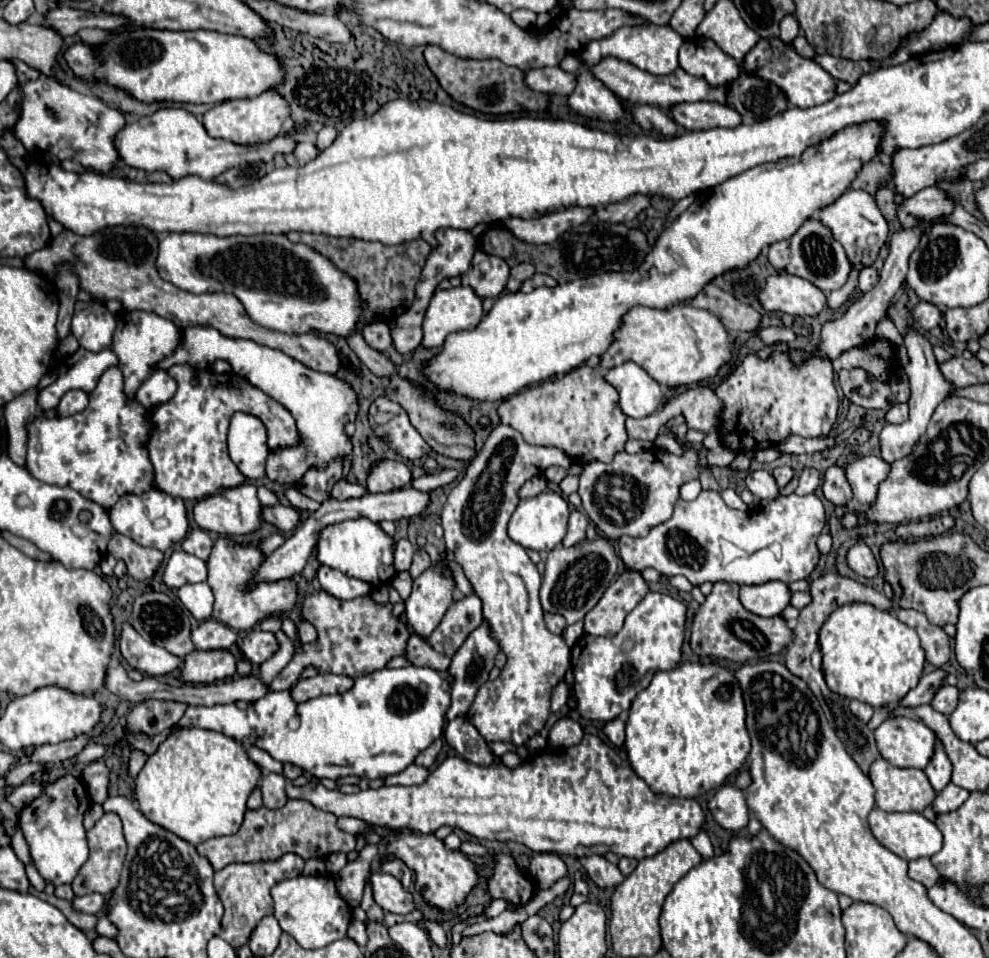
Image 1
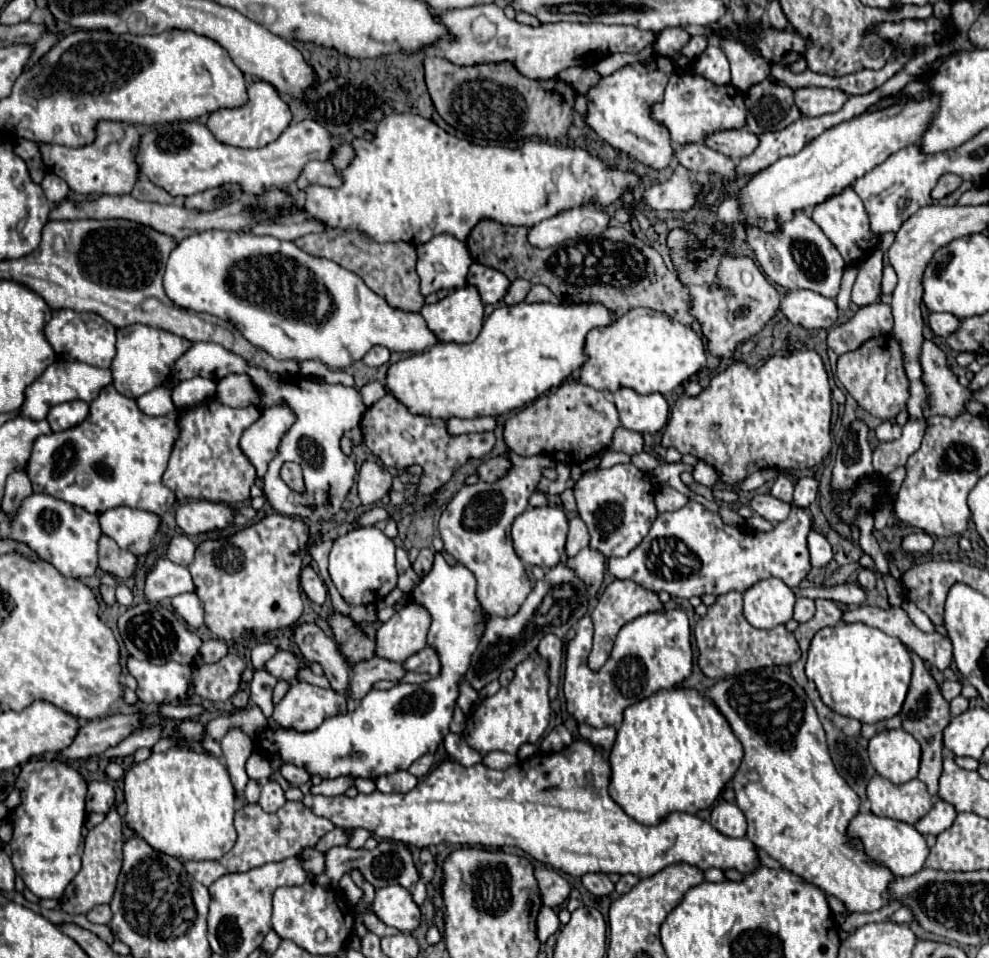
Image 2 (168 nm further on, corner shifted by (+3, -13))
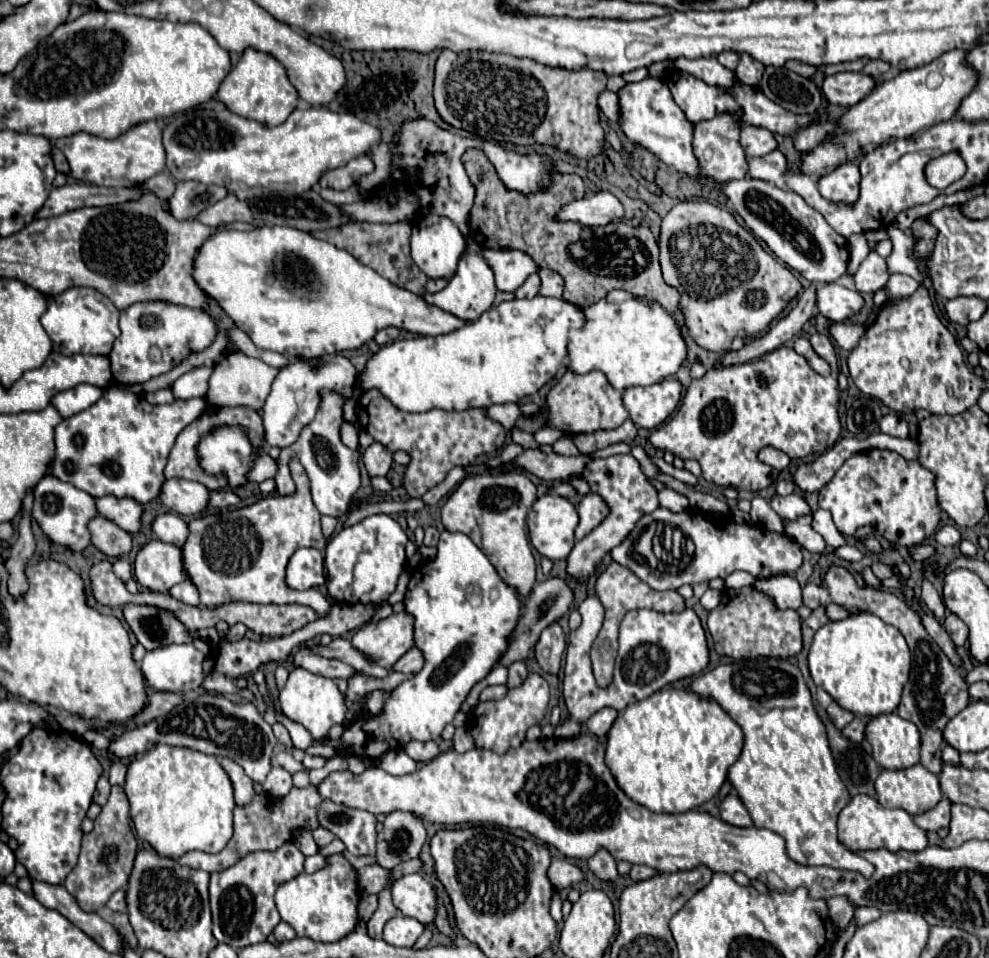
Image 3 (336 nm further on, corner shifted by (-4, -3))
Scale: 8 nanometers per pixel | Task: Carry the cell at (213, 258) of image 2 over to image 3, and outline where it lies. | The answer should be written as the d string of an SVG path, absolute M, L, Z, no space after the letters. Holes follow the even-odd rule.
M282 225L260 227L248 233L228 229L218 231L200 247L192 275L198 287L218 301L236 327L246 331L258 349L276 351L286 357L304 355L306 359L320 359L346 349L358 349L386 327L398 327L418 335L444 335L466 325L466 321L456 315L426 303L420 295L388 283L350 253L312 237L306 231Z

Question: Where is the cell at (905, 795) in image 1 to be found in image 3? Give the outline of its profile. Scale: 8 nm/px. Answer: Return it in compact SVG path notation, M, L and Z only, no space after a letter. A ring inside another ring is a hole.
M920 763L896 771L884 769L876 779L876 795L880 805L904 809L910 815L930 811L944 797L938 775Z

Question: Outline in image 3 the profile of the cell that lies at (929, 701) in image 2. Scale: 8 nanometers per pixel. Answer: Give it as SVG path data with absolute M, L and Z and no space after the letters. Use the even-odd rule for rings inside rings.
M838 565L828 567L828 571L824 573L824 579L822 579L822 585L808 583L802 589L802 597L804 597L804 605L810 609L816 609L816 607L822 607L828 603L836 603L836 605L848 609L850 613L868 611L868 613L880 617L884 623L890 623L896 629L900 629L900 633L904 635L904 639L910 647L912 671L910 671L910 681L902 693L902 701L898 705L898 715L906 721L912 721L918 727L920 741L922 741L920 763L924 767L928 767L928 771L938 773L942 769L942 759L940 759L940 753L944 747L942 731L944 731L946 723L970 703L970 695L968 695L968 683L964 681L964 675L960 675L960 671L956 671L956 667L952 667L952 663L948 661L944 651L940 651L936 641L926 633L920 615L894 593L878 591L872 587L858 587L854 575L846 567L838 567Z

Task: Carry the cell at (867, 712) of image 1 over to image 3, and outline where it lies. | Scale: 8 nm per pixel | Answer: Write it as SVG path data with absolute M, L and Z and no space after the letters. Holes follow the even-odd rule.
M832 703L832 705L828 705L828 709L826 709L826 713L828 713L828 717L830 717L830 721L838 727L838 729L842 729L842 727L846 727L852 719L854 719L854 715L850 713L850 711L844 711L838 703Z

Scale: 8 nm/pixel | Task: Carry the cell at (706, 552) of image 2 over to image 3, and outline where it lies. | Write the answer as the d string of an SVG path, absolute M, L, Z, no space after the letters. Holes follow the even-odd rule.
M664 507L644 515L630 535L610 551L612 559L626 569L630 569L638 579L648 583L656 591L678 589L682 585L694 585L702 581L712 581L714 577L726 579L732 571L748 571L758 579L766 579L776 571L796 573L802 565L802 551L788 535L778 535L762 527L738 525L732 517L712 517L700 511L672 513ZM644 533L656 535L660 539L660 555L642 551Z

